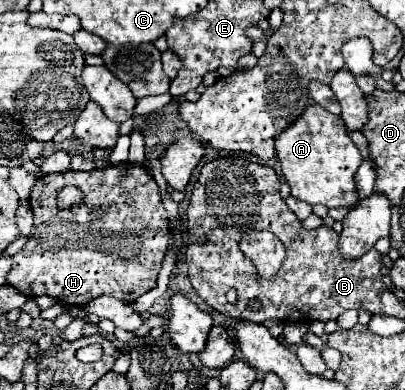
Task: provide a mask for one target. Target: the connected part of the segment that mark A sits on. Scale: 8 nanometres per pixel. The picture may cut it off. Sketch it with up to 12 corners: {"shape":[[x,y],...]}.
{"shape":[[309,105],[275,139],[291,195],[355,207],[361,153]]}

